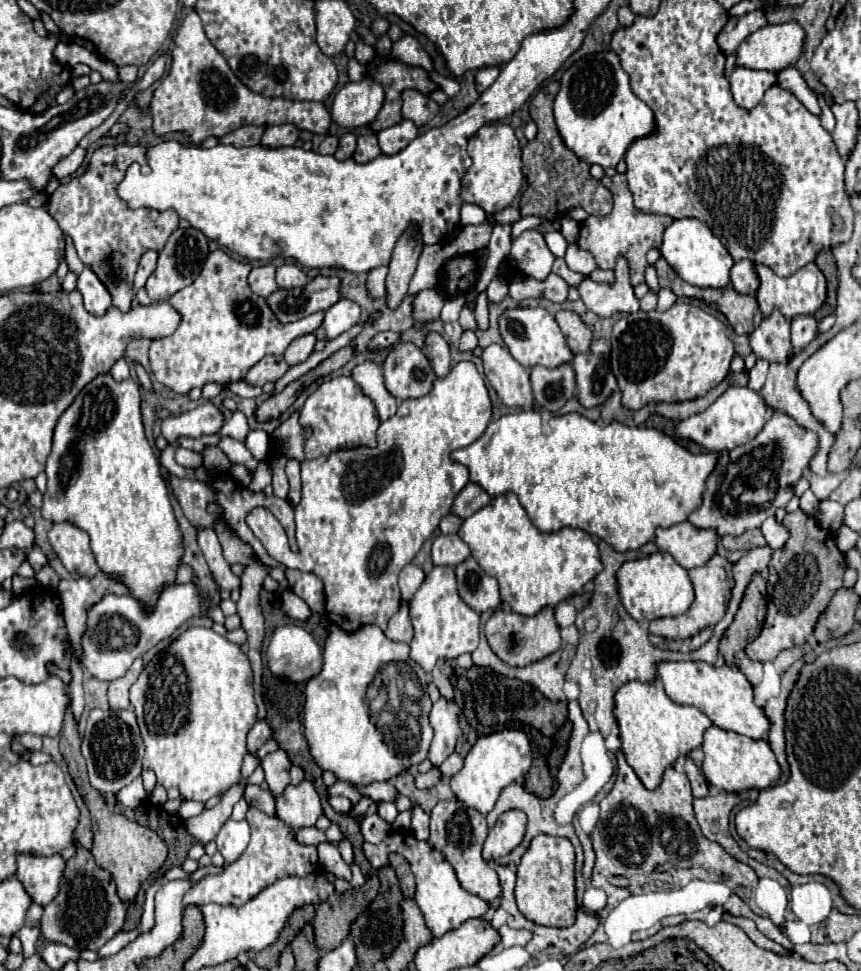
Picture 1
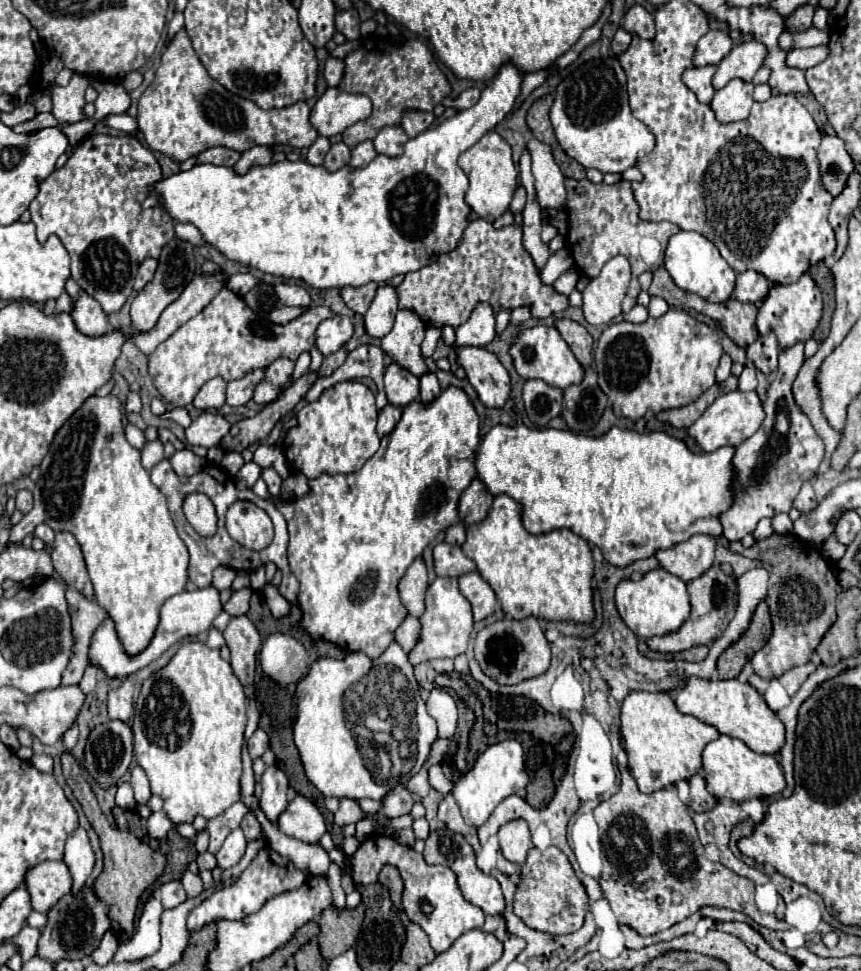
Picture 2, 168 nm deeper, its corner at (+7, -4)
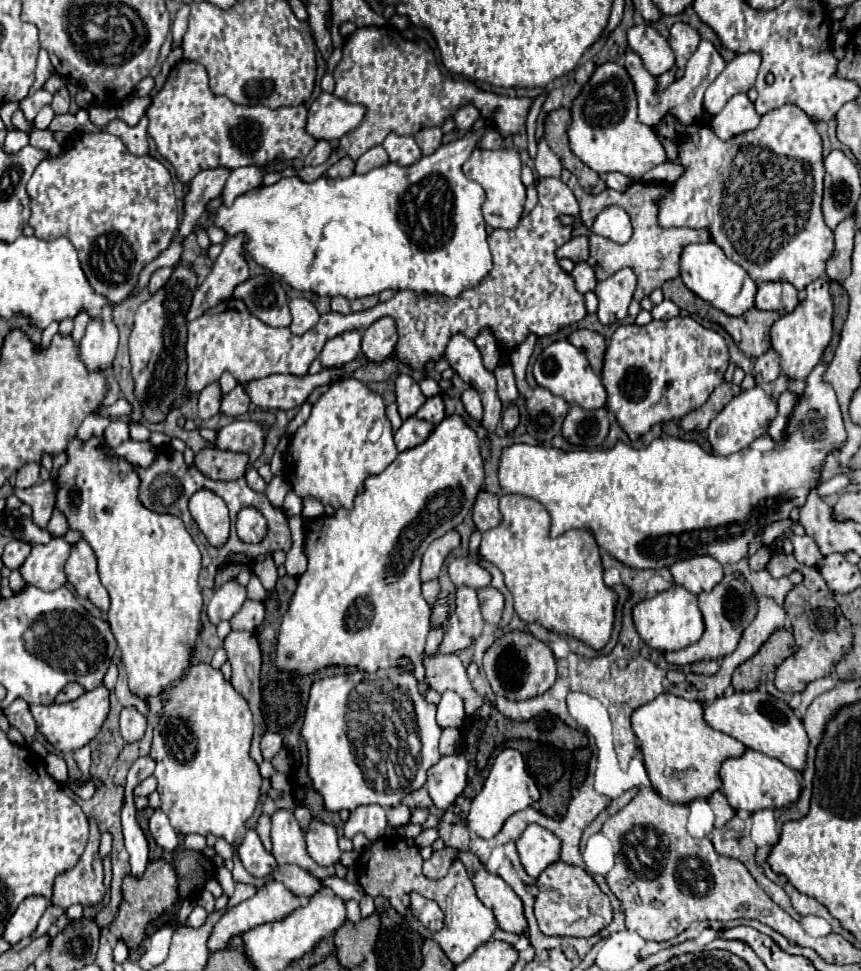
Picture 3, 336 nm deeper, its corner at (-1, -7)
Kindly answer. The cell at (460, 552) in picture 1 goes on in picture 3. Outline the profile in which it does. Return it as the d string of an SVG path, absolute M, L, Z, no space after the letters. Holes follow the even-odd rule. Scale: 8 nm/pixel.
M456 558L448 564L448 574L452 578L452 582L456 586L468 586L468 588L486 588L490 586L490 572L478 564L478 562L472 562L468 558Z

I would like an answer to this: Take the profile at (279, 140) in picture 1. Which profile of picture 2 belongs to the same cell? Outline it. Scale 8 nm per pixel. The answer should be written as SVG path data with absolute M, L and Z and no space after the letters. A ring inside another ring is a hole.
M256 145L242 153L242 157L234 165L234 169L238 169L238 173L242 173L242 169L250 169L250 165L268 165L272 161L272 155L274 155L274 151L270 145Z

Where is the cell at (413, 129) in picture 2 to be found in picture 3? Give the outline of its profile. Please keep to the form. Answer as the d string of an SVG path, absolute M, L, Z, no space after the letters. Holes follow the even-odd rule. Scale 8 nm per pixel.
M426 128L426 130L420 130L414 140L418 142L420 150L424 156L428 154L434 154L438 150L438 146L442 144L442 130L440 128Z

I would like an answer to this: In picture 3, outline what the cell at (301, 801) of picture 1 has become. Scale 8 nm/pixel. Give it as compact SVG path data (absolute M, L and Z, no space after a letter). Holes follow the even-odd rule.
M316 818L310 822L310 832L306 832L306 846L310 856L320 864L320 866L330 866L340 858L340 848L338 848L338 836L336 828L330 824L322 824Z

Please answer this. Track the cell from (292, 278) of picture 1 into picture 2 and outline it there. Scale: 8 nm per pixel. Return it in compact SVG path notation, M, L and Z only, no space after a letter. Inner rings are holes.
M278 283L274 285L274 291L278 295L278 299L286 305L302 305L302 307L310 307L312 305L312 299L308 295L308 291L300 285L294 285L294 283Z

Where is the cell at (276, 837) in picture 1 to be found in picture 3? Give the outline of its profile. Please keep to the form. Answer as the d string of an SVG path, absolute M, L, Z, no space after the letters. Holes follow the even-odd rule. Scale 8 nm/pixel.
M270 882L270 884L266 884L264 888L260 888L254 898L250 898L250 900L246 900L246 902L234 906L232 910L228 910L228 912L218 920L218 924L214 926L214 932L212 932L210 940L208 940L208 948L210 948L210 952L224 950L224 948L228 946L228 942L230 942L232 936L244 934L244 932L248 932L248 930L252 930L252 928L256 928L256 926L260 926L260 924L266 924L266 922L284 920L284 918L286 918L290 912L294 912L296 908L306 906L309 900L310 898L294 896L294 894L292 894L290 890L286 890L284 884L280 884L280 882Z

